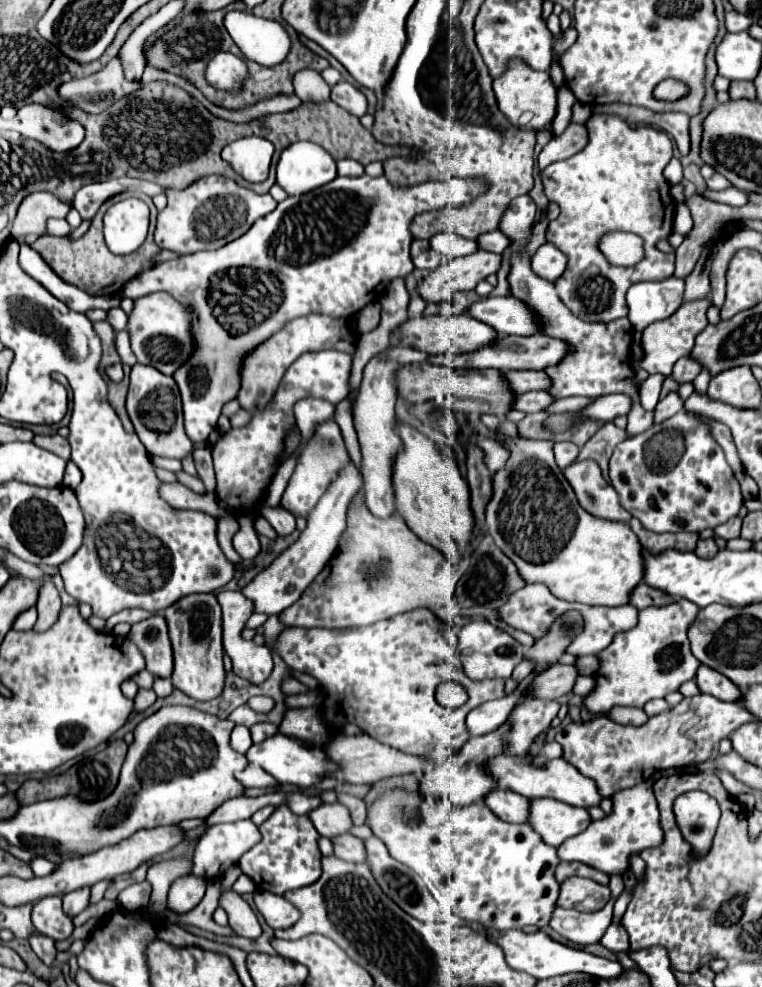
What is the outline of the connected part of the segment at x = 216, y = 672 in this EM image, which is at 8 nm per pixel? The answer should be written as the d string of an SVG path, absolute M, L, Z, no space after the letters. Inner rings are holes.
M190 594L182 602L164 610L168 622L172 650L174 650L174 672L172 684L186 696L208 702L222 694L224 690L224 648L222 648L222 612L214 594Z

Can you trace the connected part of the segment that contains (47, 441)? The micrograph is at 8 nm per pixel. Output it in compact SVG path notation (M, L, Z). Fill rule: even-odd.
M54 434L54 436L34 436L32 442L36 446L40 446L40 448L46 448L46 450L54 452L56 456L62 456L64 460L68 460L68 456L70 456L70 444L60 434Z

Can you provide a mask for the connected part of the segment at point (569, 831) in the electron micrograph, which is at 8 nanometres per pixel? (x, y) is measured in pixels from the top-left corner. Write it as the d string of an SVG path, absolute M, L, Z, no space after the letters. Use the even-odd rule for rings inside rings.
M550 798L532 800L528 824L550 846L560 846L566 838L584 832L590 822L592 818L584 808L574 808L570 804L562 804Z

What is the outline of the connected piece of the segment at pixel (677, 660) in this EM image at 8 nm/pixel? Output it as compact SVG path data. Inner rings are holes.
M684 598L664 608L652 606L640 610L638 624L628 632L616 634L610 646L598 654L600 668L594 674L596 686L588 696L584 696L584 708L598 716L606 716L614 706L644 708L646 702L666 698L668 694L678 692L684 682L694 680L700 662L690 652L686 632L698 618L698 610L698 606Z

